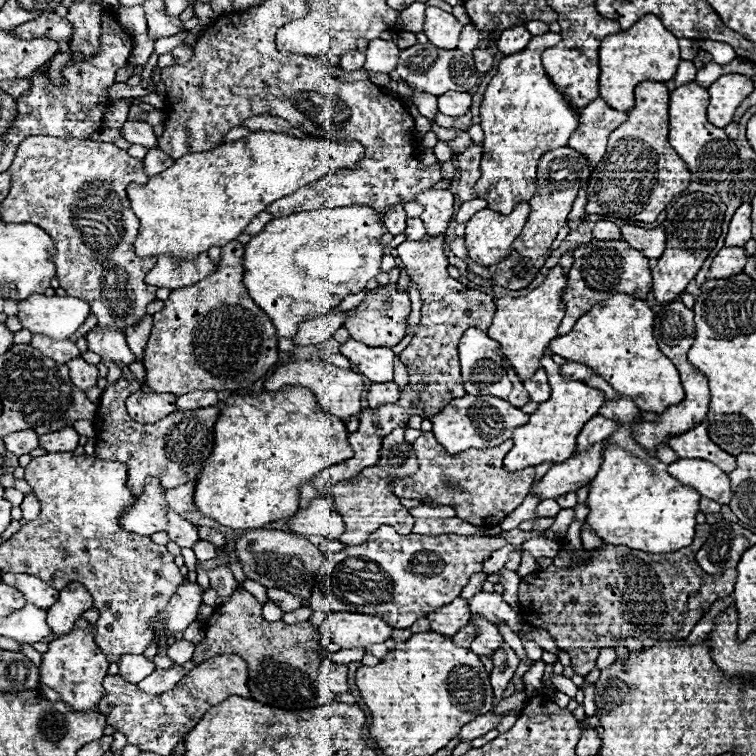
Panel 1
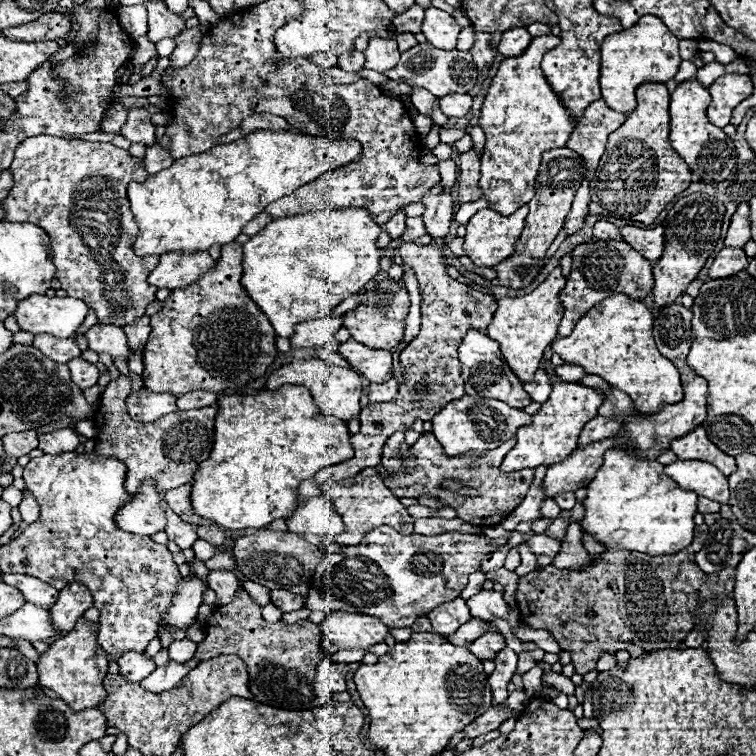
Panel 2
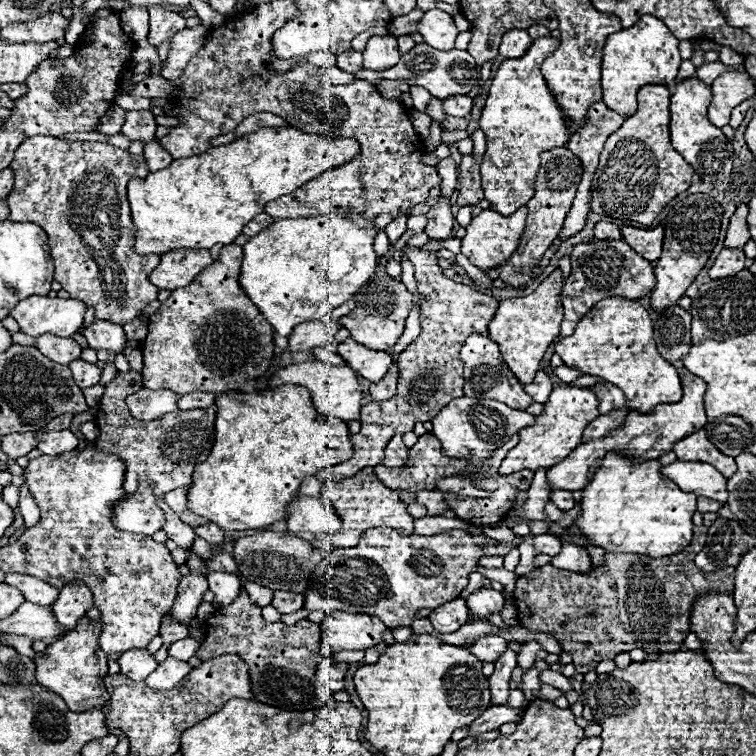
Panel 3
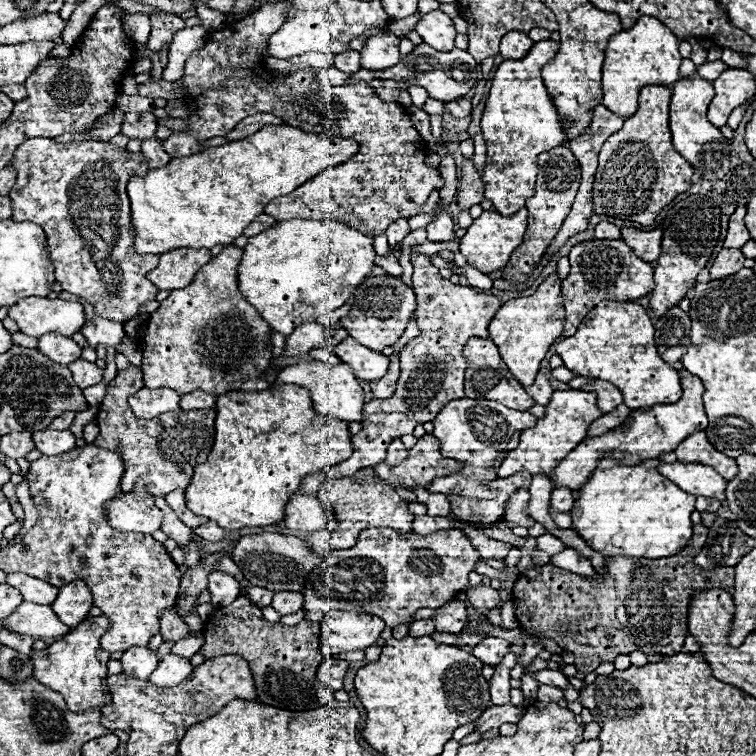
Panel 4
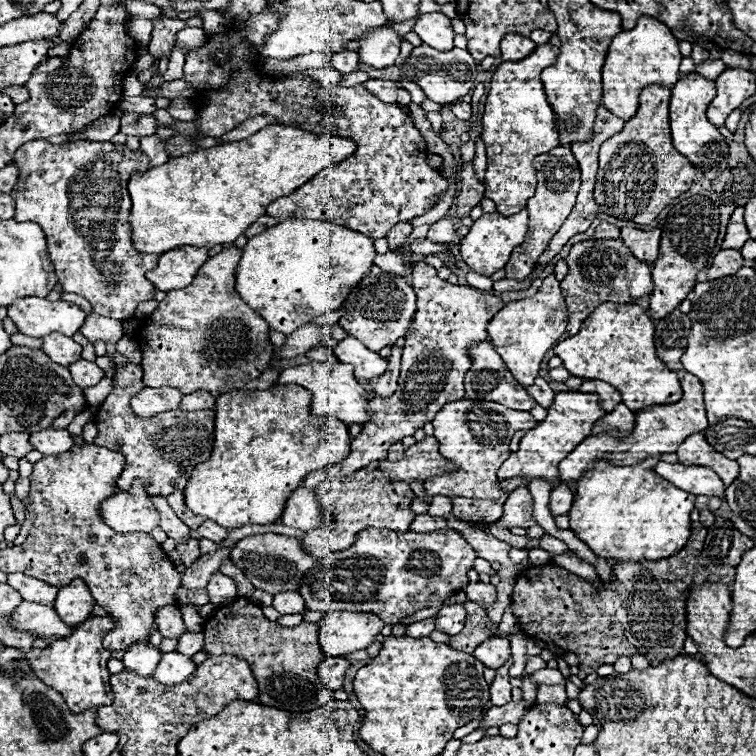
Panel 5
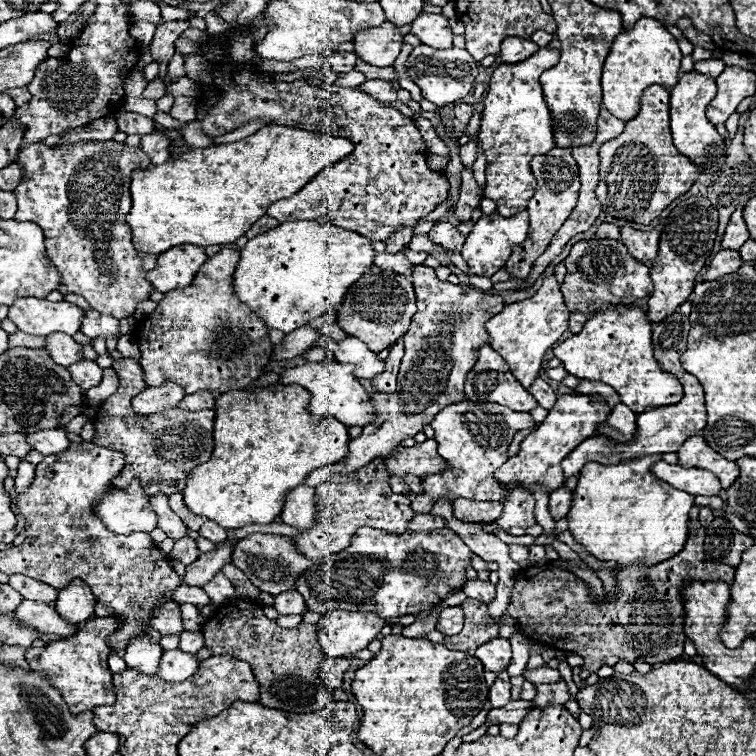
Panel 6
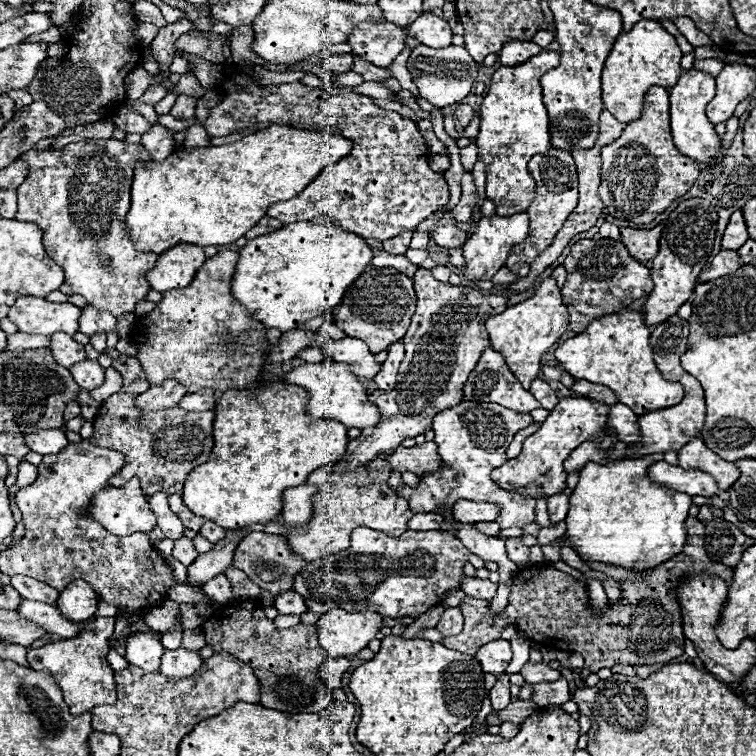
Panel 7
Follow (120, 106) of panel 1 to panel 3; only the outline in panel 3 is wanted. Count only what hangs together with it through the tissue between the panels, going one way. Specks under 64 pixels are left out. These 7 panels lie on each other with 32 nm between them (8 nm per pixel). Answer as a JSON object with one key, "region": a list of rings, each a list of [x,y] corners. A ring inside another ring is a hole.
{"region":[[[112,106],[112,108],[106,112],[106,118],[100,120],[96,132],[114,136],[114,134],[120,132],[120,128],[122,128],[122,124],[124,124],[124,118],[126,118],[126,112],[124,112],[120,106]]]}

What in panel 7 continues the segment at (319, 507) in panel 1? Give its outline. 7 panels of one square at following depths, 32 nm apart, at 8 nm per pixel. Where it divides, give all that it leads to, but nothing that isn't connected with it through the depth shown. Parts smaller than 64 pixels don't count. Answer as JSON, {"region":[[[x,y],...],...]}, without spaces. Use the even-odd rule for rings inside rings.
{"region":[[[300,484],[284,492],[282,518],[288,526],[306,526],[312,518],[312,496],[318,488],[310,484]]]}

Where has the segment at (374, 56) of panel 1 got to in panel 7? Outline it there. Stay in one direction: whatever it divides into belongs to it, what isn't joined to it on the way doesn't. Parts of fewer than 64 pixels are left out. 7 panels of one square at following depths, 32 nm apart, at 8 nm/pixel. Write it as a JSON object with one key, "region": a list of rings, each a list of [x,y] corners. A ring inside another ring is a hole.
{"region":[[[360,22],[348,42],[352,44],[352,52],[380,68],[388,68],[394,58],[402,52],[404,48],[404,38],[406,32],[400,26],[394,26],[392,22]]]}

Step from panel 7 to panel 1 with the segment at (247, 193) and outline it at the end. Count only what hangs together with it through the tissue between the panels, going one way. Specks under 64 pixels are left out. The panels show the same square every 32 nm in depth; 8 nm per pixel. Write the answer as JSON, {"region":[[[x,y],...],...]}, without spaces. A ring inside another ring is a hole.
{"region":[[[262,130],[206,152],[184,154],[168,170],[150,178],[146,186],[128,186],[128,200],[140,220],[136,254],[198,258],[212,246],[236,240],[248,222],[272,202],[322,180],[332,170],[350,170],[362,158],[364,148],[358,142],[340,144],[326,138],[294,138]]]}

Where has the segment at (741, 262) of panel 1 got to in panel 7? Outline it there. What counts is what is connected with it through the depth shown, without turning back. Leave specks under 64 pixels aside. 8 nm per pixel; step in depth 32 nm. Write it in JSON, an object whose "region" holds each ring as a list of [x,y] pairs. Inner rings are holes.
{"region":[[[722,250],[714,256],[712,264],[700,274],[700,282],[710,282],[710,280],[716,280],[720,276],[726,276],[726,274],[734,274],[734,270],[738,270],[742,266],[740,258],[738,258],[738,252],[734,250]]]}

